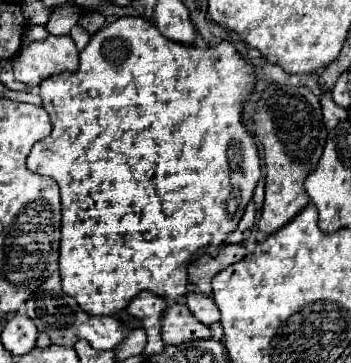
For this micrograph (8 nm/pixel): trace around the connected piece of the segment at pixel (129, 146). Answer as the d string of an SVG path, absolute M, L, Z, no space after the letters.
M120 17L120 19L116 19L112 25L100 29L96 35L92 35L92 39L90 39L90 43L86 45L86 49L80 51L80 69L78 69L76 73L62 73L62 75L54 75L54 77L42 81L42 85L40 85L40 97L42 97L42 103L44 103L46 113L48 113L50 119L52 119L52 127L54 127L54 129L52 129L52 135L50 135L48 139L38 141L38 143L32 147L26 165L28 165L28 169L30 169L32 173L52 177L52 179L58 183L58 187L60 187L60 195L62 195L62 241L60 241L60 277L62 277L62 291L64 291L66 295L74 297L76 303L78 303L88 315L114 315L114 313L126 309L128 303L130 303L140 291L150 291L150 293L154 293L154 295L158 295L158 297L164 297L164 299L178 299L178 297L186 295L188 265L198 257L198 253L200 253L200 255L218 255L220 247L222 247L224 241L226 241L226 235L230 235L230 233L238 227L238 223L240 223L240 219L242 219L242 215L244 215L244 211L246 211L246 205L250 203L250 199L252 199L252 195L254 195L254 187L256 187L256 183L258 183L258 179L260 179L260 157L258 157L258 149L256 149L256 143L254 143L252 135L248 133L248 129L246 129L244 123L242 123L244 103L248 101L250 93L254 91L254 85L256 85L254 67L252 67L250 63L246 63L246 61L240 57L240 53L234 49L234 45L232 45L230 41L222 41L222 43L218 43L218 45L214 45L214 47L206 47L206 49L196 47L196 45L174 43L174 41L166 39L164 35L160 35L160 31L156 29L156 25L152 25L150 21L146 21L146 19L142 19L142 17Z

